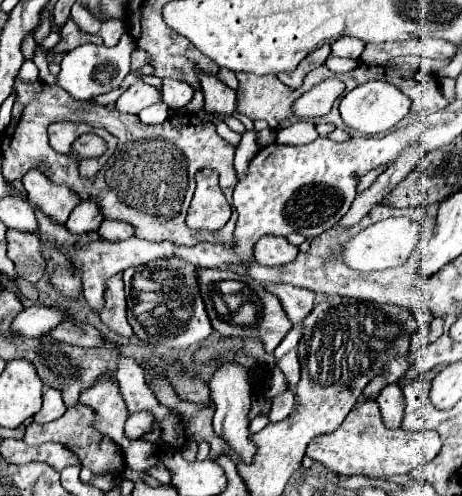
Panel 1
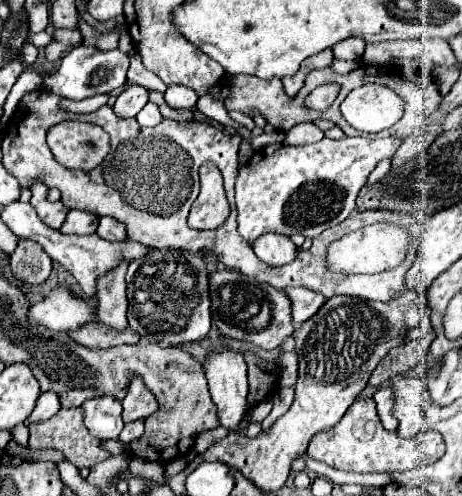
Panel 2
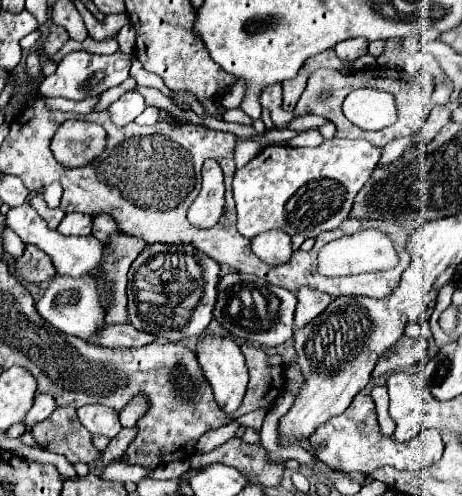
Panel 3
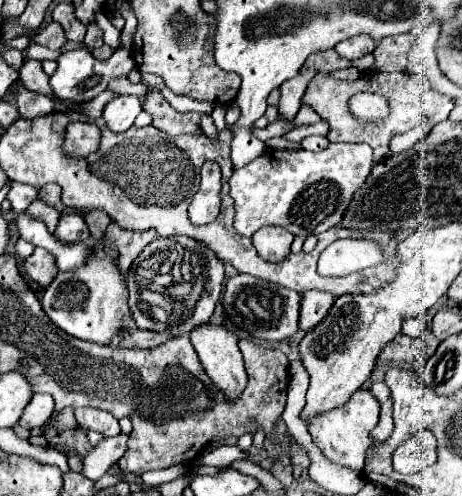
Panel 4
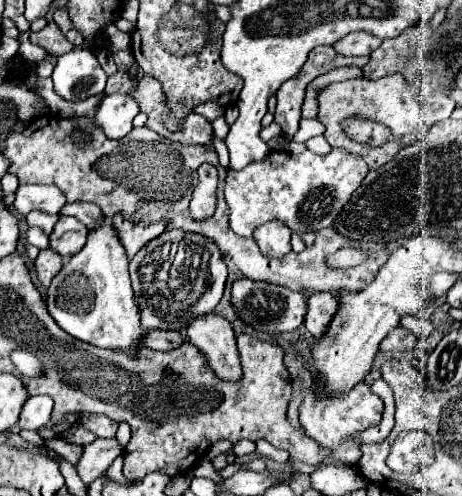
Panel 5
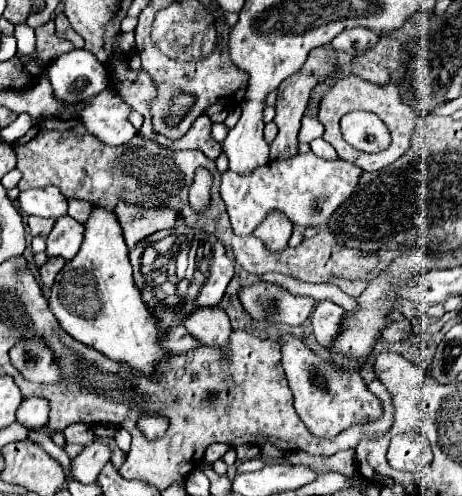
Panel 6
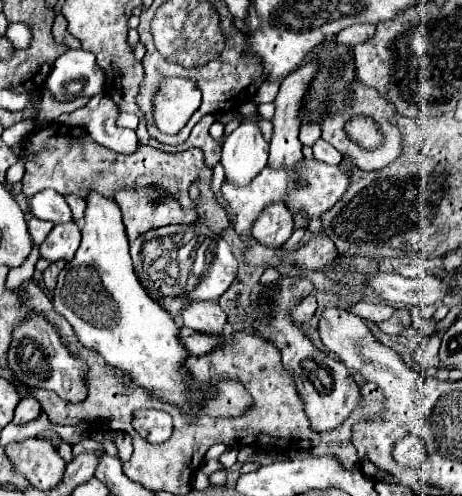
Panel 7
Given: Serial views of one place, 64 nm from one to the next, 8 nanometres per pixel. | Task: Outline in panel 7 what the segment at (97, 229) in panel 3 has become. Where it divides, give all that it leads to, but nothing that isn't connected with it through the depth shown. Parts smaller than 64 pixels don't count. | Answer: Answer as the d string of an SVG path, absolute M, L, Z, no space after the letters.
M68 196L66 202L68 202L70 210L72 210L72 218L74 218L76 222L82 220L82 218L84 218L84 210L86 210L86 200L76 198L76 196Z

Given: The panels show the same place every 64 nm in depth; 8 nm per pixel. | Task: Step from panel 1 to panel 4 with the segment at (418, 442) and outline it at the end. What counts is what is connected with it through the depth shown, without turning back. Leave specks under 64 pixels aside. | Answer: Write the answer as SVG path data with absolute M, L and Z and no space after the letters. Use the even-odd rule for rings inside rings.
M358 390L348 400L348 404L344 404L342 408L330 410L324 416L318 416L316 420L312 420L312 424L308 426L308 432L314 440L314 444L322 450L322 454L330 462L360 472L360 470L364 470L370 450L380 444L378 440L372 440L372 436L370 436L372 428L378 424L378 408L380 406L378 406L376 398L368 390ZM418 432L408 438L408 442L400 444L392 452L392 466L402 474L420 472L426 466L432 466L438 458L436 452L436 436L432 432Z

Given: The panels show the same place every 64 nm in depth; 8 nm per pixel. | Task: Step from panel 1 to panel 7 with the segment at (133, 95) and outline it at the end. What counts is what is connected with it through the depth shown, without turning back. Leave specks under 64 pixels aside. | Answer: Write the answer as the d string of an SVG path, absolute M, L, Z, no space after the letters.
M104 92L92 96L84 108L78 108L72 114L62 114L56 118L58 124L82 126L98 144L114 152L132 154L138 146L136 132L130 128L116 126L116 120L118 108L116 104L112 104L112 100L108 100Z

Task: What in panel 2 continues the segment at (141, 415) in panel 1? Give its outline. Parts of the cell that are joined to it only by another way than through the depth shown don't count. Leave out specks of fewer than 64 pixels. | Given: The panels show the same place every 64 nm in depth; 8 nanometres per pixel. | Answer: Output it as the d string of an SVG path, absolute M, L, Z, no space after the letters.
M144 418L140 420L134 420L134 422L128 422L120 434L120 442L122 444L130 444L134 440L138 440L138 436L144 432Z

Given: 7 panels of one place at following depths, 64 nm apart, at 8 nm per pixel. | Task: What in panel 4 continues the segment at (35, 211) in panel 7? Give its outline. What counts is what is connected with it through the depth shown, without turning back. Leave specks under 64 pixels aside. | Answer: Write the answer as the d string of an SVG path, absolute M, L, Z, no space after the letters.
M10 180L10 190L8 190L6 198L10 200L14 210L26 210L30 206L30 202L34 202L38 198L38 188Z

